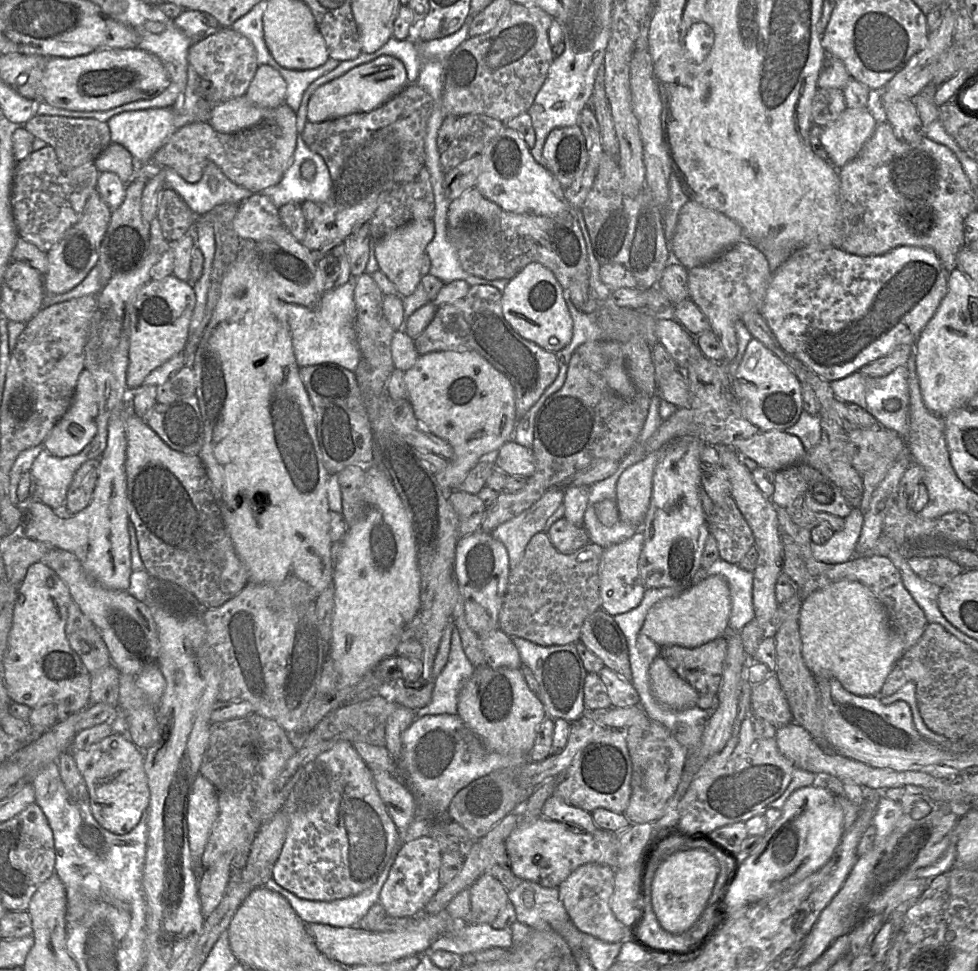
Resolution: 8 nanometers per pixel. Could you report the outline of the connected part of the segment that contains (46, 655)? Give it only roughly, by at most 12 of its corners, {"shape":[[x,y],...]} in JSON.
{"shape":[[44,562],[16,593],[3,657],[11,701],[90,704],[70,647],[72,597]]}

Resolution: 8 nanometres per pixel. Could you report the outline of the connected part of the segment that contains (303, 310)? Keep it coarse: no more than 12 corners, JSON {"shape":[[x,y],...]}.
{"shape":[[356,277],[314,308],[286,303],[299,367],[360,361]]}

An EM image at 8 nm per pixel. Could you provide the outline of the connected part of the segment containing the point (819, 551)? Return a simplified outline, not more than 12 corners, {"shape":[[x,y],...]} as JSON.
{"shape":[[853,508],[842,530],[824,544],[811,542],[814,557],[826,564],[855,556],[863,514]]}

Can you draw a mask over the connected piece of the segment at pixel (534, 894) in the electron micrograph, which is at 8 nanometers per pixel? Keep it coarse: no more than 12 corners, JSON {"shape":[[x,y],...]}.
{"shape":[[521,881],[517,921],[557,932],[570,919],[558,888]]}

